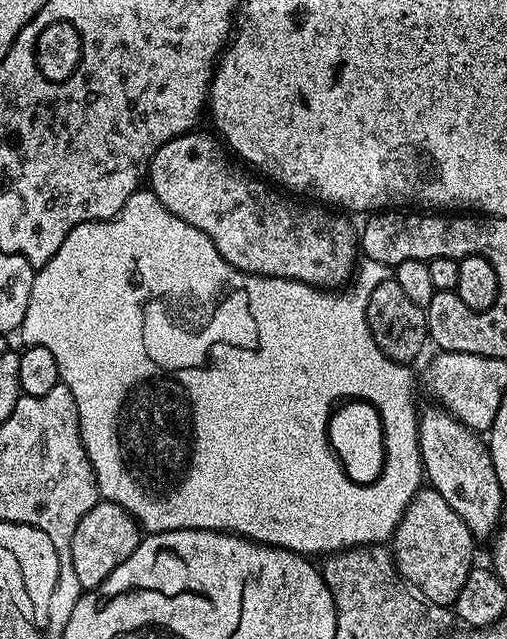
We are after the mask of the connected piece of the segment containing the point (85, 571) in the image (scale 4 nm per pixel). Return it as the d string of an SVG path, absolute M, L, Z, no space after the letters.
M97 501L91 512L79 520L75 536L71 536L71 565L75 568L75 580L79 580L82 591L93 590L103 584L103 580L107 580L107 576L111 576L111 572L131 556L131 552L135 552L142 537L143 531L136 518L123 507L114 502Z

